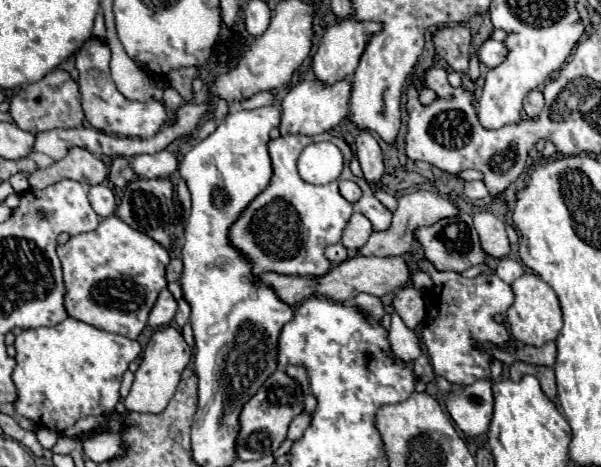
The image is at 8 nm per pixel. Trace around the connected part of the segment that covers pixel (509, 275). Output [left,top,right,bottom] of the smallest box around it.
[496,259,524,283]

